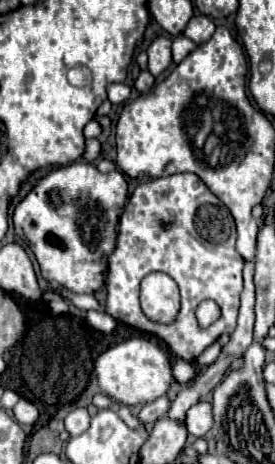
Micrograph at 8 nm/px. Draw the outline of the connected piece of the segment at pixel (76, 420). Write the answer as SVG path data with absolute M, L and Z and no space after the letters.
M75 408L69 413L69 416L65 418L65 428L71 436L77 436L77 434L83 434L87 428L89 428L89 414L85 408Z

